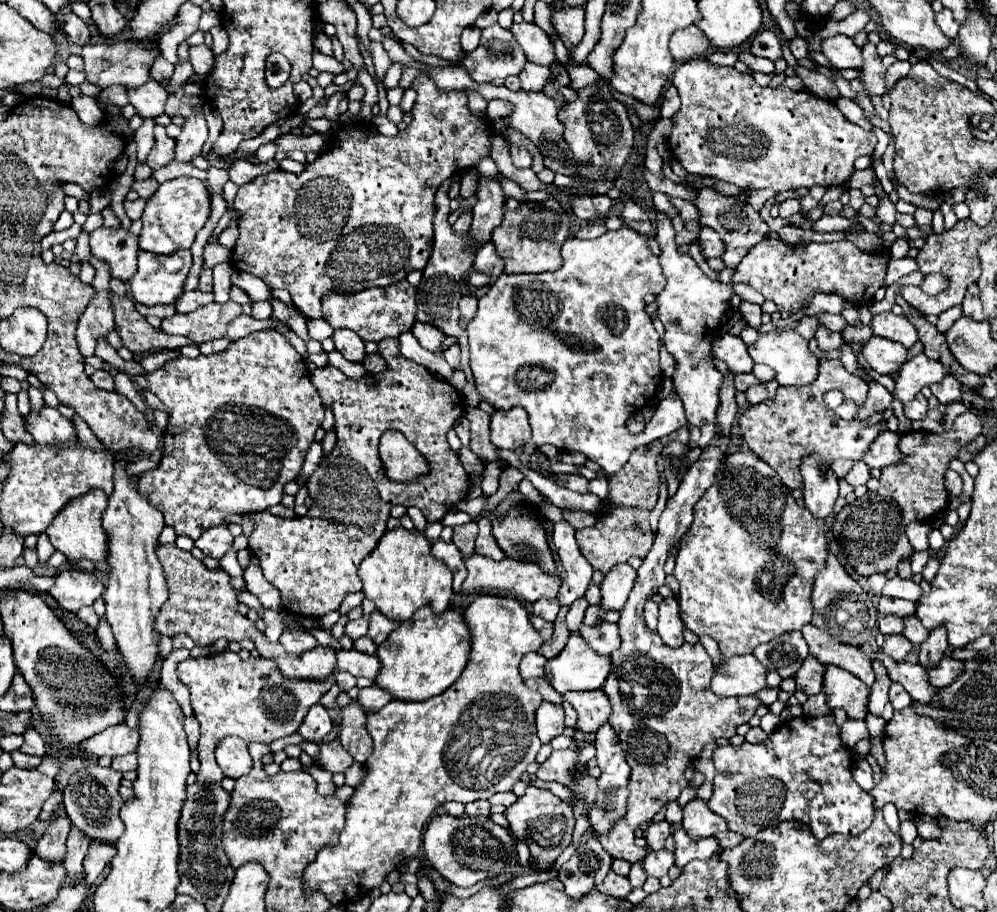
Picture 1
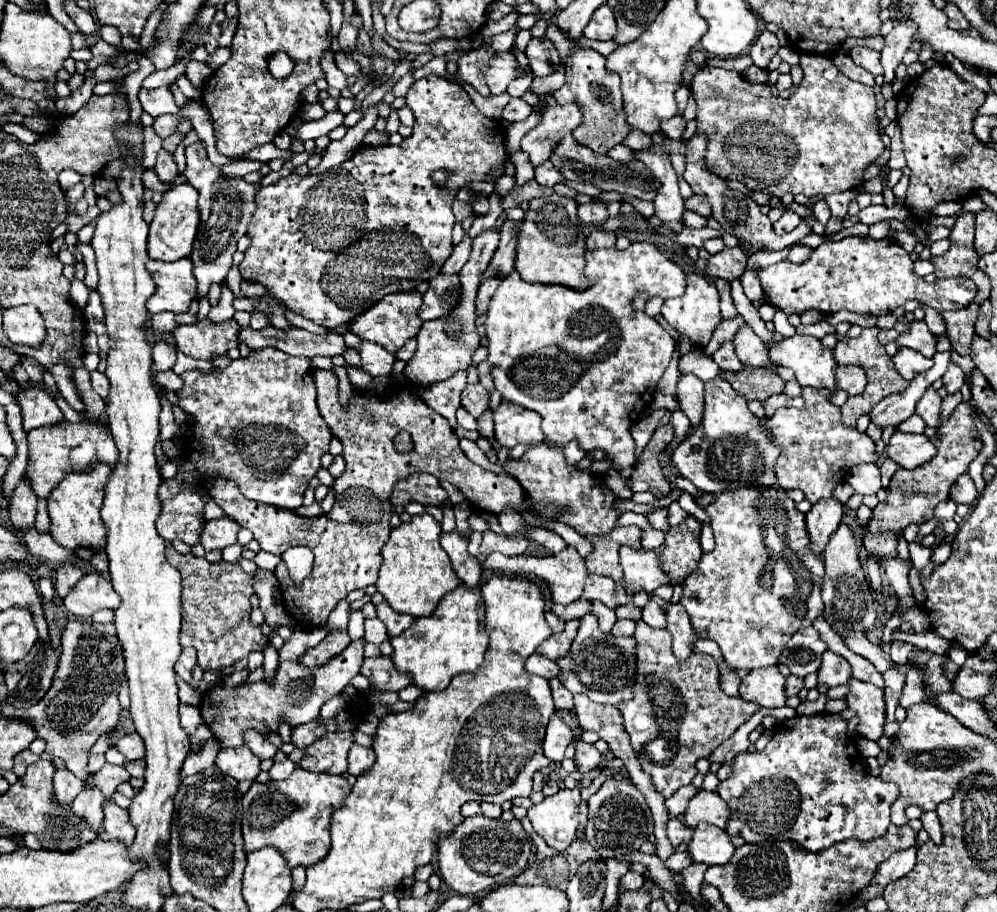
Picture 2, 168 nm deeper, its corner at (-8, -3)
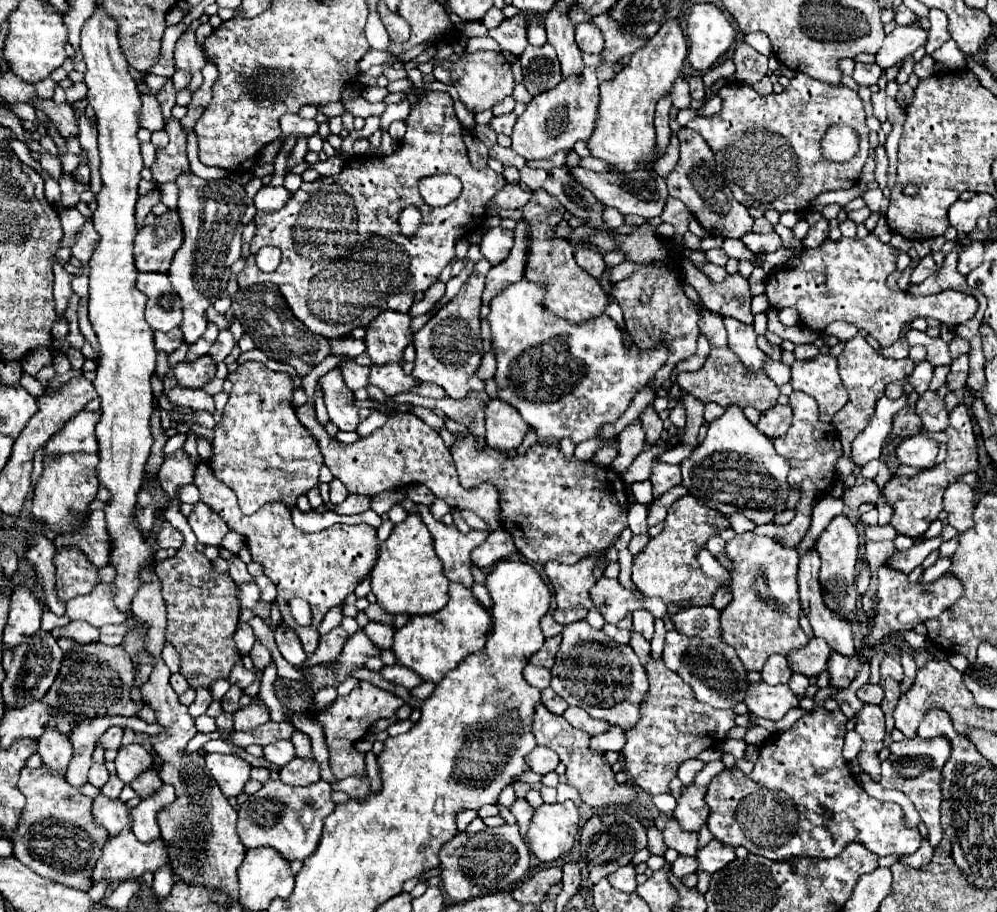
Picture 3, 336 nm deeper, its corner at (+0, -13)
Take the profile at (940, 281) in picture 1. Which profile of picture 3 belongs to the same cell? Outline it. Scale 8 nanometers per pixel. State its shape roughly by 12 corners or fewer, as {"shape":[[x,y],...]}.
{"shape":[[872,233],[804,249],[772,273],[774,309],[808,329],[846,321],[882,347],[932,317],[962,325],[962,291],[890,291],[898,249]]}

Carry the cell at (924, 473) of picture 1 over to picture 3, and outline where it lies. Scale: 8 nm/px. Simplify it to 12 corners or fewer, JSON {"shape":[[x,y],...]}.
{"shape":[[950,411],[946,461],[884,489],[890,525],[922,535],[942,511],[944,489],[978,469],[972,419]]}

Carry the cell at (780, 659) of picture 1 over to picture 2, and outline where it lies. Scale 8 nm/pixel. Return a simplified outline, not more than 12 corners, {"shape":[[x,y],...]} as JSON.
{"shape":[[814,627],[792,635],[778,663],[792,675],[818,671],[826,643]]}

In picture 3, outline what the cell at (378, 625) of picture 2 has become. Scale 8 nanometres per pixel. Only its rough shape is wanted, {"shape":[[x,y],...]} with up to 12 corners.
{"shape":[[368,623],[366,635],[380,649],[392,647],[394,627]]}

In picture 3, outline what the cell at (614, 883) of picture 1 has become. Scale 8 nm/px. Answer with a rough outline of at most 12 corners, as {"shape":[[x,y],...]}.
{"shape":[[630,861],[608,875],[612,887],[632,893],[636,871]]}

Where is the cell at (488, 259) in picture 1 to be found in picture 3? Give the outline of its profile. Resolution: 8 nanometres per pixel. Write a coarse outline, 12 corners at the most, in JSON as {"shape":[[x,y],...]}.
{"shape":[[504,227],[486,231],[480,251],[498,265],[514,245],[512,231]]}

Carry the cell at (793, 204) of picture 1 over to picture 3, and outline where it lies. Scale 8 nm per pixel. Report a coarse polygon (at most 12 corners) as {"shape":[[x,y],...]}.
{"shape":[[748,233],[742,243],[752,253],[772,253],[780,247],[780,237]]}

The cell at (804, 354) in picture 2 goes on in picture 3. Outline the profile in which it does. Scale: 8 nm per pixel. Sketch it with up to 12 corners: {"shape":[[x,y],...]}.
{"shape":[[832,355],[798,359],[792,389],[816,399],[830,423],[848,401]]}

